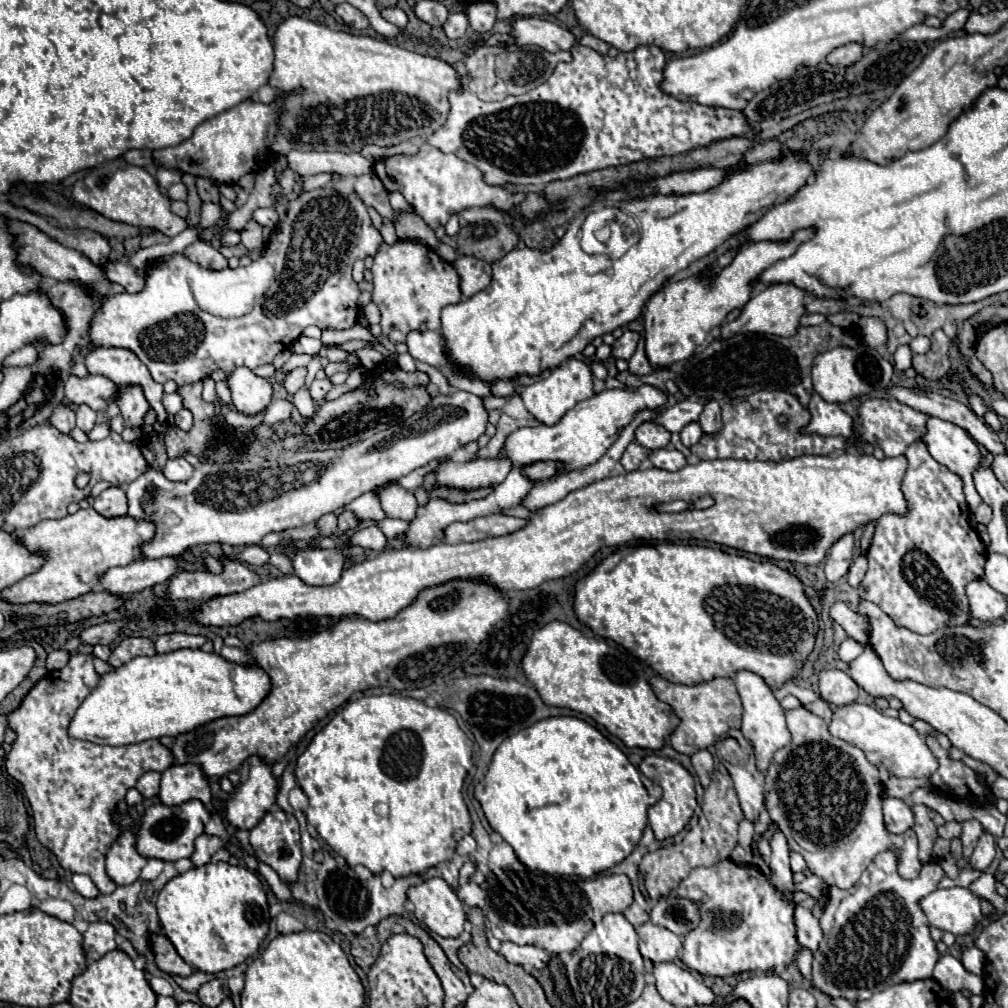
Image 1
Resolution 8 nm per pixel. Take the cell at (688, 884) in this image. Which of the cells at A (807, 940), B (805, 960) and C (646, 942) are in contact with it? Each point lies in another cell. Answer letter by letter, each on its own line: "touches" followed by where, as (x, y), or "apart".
A: touches (795, 927)
B: touches (796, 952)
C: touches (682, 948)

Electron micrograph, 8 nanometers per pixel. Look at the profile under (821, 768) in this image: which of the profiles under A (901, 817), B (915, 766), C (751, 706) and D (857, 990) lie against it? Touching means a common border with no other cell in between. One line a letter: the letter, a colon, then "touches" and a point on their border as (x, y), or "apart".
A: touches (884, 823)
B: touches (851, 743)
C: touches (784, 745)
D: touches (871, 862)

